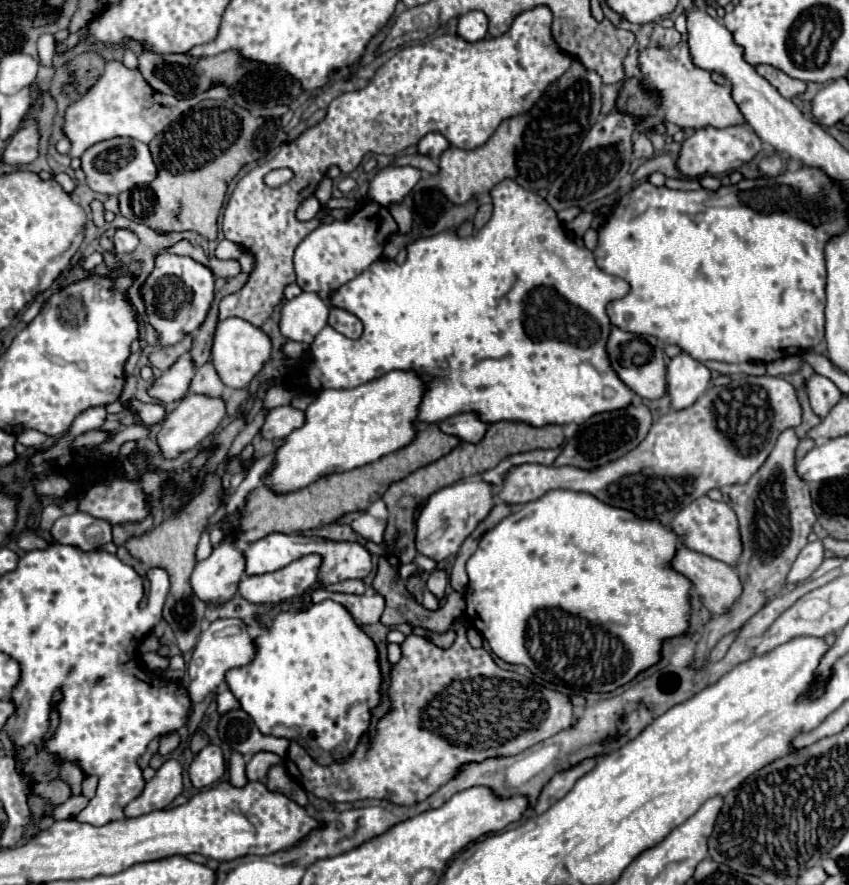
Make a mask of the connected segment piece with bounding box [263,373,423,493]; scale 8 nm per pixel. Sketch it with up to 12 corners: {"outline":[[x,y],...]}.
{"outline":[[419,385],[319,391],[263,475],[291,493],[415,437]]}

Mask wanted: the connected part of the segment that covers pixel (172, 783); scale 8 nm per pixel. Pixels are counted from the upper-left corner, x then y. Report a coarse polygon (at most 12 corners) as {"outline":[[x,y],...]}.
{"outline":[[165,761],[127,817],[165,809],[183,791],[183,767]]}

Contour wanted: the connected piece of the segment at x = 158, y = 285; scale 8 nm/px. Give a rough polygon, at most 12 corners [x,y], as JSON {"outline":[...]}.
{"outline":[[155,255],[139,295],[159,343],[203,323],[215,277],[191,257]]}

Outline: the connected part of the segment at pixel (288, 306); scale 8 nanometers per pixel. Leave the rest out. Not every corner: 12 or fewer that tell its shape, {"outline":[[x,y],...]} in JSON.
{"outline":[[301,293],[281,307],[285,339],[311,343],[327,325],[329,305]]}

